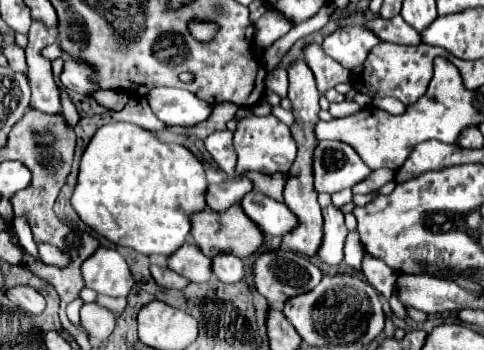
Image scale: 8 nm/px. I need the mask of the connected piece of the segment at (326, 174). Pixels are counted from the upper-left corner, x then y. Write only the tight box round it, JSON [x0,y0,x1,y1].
[313,141,369,193]

